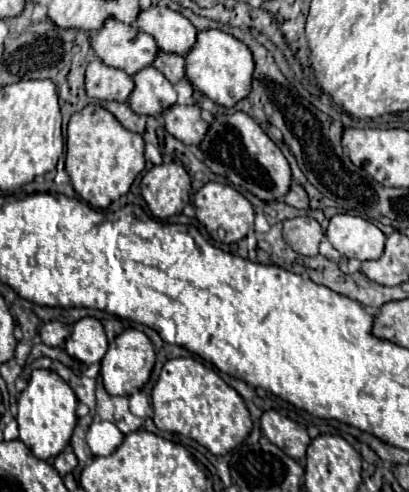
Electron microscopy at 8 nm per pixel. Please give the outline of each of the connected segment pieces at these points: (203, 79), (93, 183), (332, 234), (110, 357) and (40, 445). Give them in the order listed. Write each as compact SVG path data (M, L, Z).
M202 30L196 36L194 46L184 54L186 58L186 78L194 90L206 94L220 106L234 106L240 98L250 94L248 86L252 80L252 54L250 50L232 34L222 30Z
M88 104L70 118L66 146L66 172L70 174L72 186L94 208L108 208L114 200L130 190L136 176L144 170L142 136L126 130L100 104Z
M352 214L332 216L326 238L340 254L358 260L380 258L386 240L384 232L378 226Z
M136 328L124 330L122 334L116 336L116 340L110 344L106 356L102 358L100 374L102 374L105 390L108 390L108 394L112 394L112 396L130 396L134 392L134 388L140 390L148 382L154 362L156 362L156 356L154 356L154 346L152 346L150 338Z
M34 370L26 390L18 396L18 426L20 426L20 440L28 446L28 450L40 460L56 458L66 444L70 442L72 430L76 426L76 404L78 398L72 388L52 370Z

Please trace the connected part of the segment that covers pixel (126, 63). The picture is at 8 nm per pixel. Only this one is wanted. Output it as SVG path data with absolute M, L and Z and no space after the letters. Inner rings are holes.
M108 18L100 30L90 32L90 48L104 64L126 70L126 74L150 66L158 52L152 36L114 18Z

